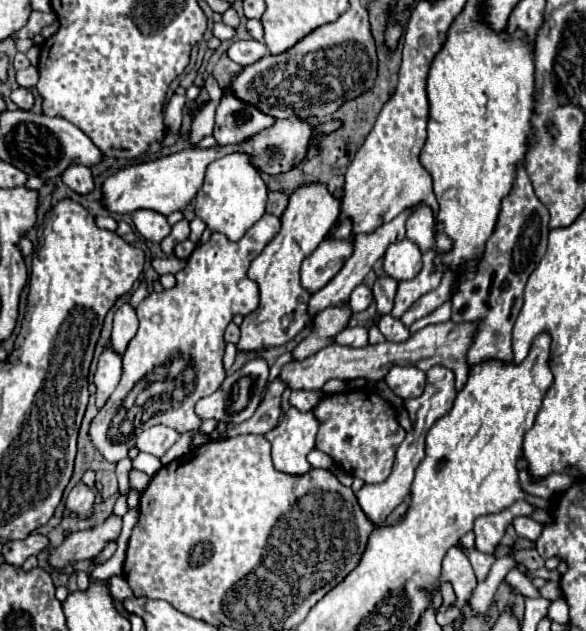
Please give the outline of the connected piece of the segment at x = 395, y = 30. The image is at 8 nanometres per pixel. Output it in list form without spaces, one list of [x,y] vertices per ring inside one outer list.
[[[389,24],[389,26],[387,26],[387,32],[385,32],[387,46],[389,46],[389,48],[395,48],[397,42],[399,42],[399,38],[401,38],[401,34],[403,34],[401,26],[397,26],[397,24]]]

